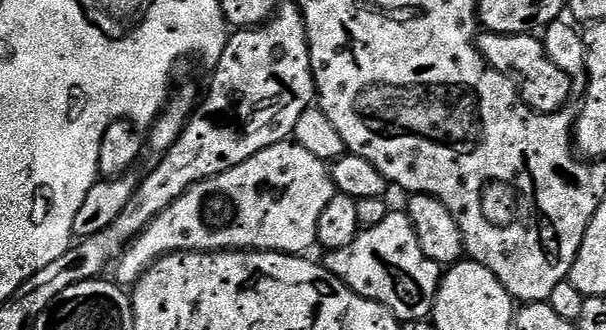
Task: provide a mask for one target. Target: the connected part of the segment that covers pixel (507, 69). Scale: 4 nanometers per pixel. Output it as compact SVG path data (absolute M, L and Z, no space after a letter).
M485 31L478 34L477 51L494 67L499 73L503 73L515 85L515 89L521 94L521 99L533 111L538 111L541 115L554 115L556 111L566 110L569 98L575 95L572 78L559 69L555 62L551 61L545 53L545 46L536 34L527 35L496 35L494 31Z

